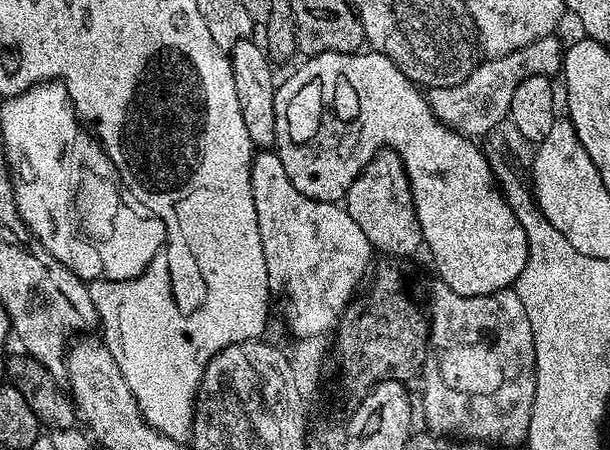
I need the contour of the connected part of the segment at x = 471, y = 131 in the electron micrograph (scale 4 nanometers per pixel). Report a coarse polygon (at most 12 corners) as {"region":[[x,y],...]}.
{"region":[[559,35],[481,61],[454,87],[429,89],[432,112],[466,136],[511,113],[526,77],[563,69]]}

